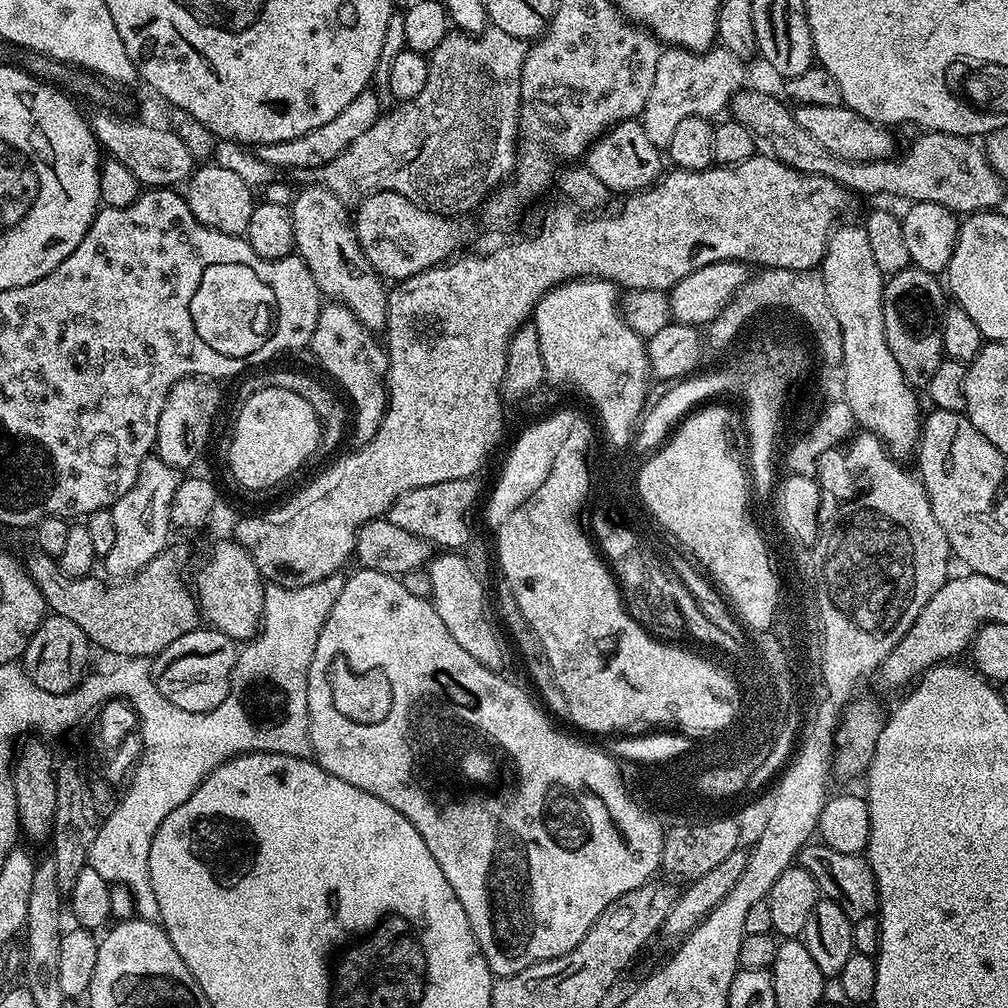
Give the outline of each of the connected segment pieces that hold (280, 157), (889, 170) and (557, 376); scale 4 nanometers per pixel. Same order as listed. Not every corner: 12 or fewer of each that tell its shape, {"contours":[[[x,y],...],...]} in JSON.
{"contours":[[[364,89],[337,117],[256,154],[275,168],[318,170],[379,119]],[[748,86],[730,116],[794,170],[865,198],[957,214],[995,209],[1005,181],[969,137],[925,131],[901,156],[843,160],[780,100]],[[559,284],[534,323],[547,379],[573,384],[627,449],[645,337],[617,285]]]}

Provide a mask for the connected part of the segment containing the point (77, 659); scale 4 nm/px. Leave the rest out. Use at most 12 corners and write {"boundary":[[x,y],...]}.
{"boundary":[[45,615],[24,651],[24,673],[73,692],[90,641],[70,618]]}

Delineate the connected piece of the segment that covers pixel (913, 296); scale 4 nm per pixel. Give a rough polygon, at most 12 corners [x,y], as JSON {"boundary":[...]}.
{"boundary":[[915,266],[884,282],[886,346],[906,382],[946,359],[946,288]]}

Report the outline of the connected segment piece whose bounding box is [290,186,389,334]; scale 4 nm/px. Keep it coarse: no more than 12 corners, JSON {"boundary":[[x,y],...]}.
{"boundary":[[304,186],[295,251],[321,297],[373,334],[388,317],[345,201]]}

